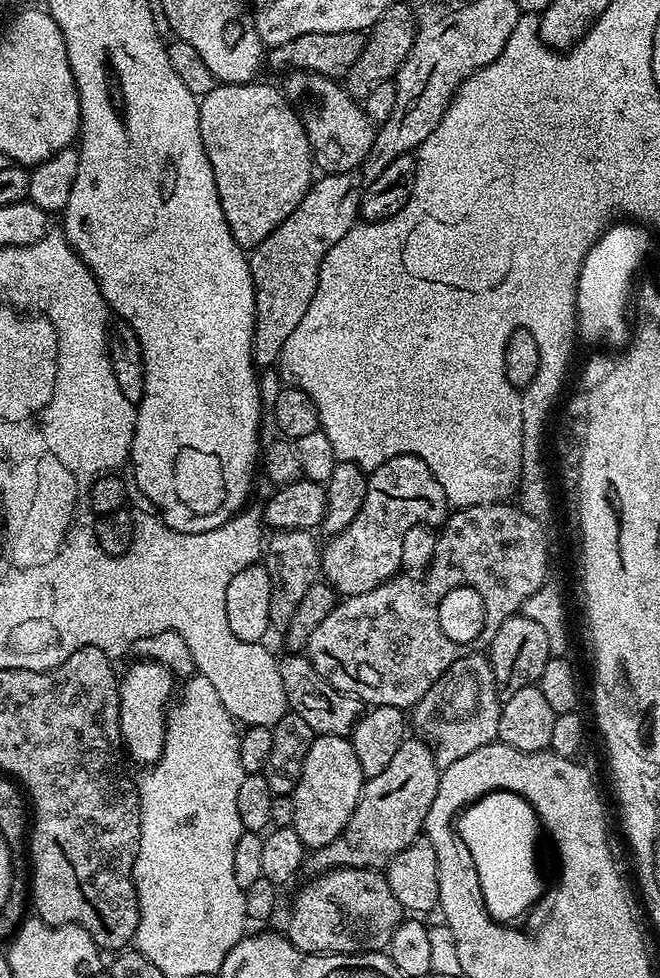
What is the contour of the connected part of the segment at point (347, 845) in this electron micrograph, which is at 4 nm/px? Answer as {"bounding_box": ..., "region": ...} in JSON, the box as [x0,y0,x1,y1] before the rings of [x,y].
{"bounding_box":[307,738,442,874],"region":[[[405,738],[394,758],[390,758],[386,770],[365,779],[358,806],[354,814],[350,814],[350,822],[346,822],[342,834],[307,857],[309,873],[319,874],[330,868],[383,869],[425,831],[424,823],[434,794],[438,794],[442,770],[436,765],[432,749],[423,739],[415,739]]]}

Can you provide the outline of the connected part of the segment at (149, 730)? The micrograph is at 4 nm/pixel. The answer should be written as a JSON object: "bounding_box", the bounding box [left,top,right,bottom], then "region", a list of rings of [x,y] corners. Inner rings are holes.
{"bounding_box":[118,659,174,766],"region":[[[141,659],[133,663],[125,672],[122,672],[118,680],[120,690],[119,739],[127,755],[129,752],[138,763],[144,764],[143,766],[151,766],[159,760],[164,749],[166,709],[173,699],[174,676],[167,668],[154,661]]]}

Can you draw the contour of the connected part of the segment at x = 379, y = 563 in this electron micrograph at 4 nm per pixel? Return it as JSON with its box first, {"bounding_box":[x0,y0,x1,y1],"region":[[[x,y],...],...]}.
{"bounding_box":[320,456,450,597],"region":[[[395,456],[371,469],[366,502],[346,530],[331,537],[320,554],[323,579],[341,597],[366,594],[401,571],[402,538],[415,524],[440,526],[450,515],[444,487],[417,456]]]}

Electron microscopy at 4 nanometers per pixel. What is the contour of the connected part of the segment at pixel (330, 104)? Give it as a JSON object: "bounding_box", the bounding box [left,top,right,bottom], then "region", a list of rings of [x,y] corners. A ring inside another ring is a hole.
{"bounding_box":[282,70,376,174],"region":[[[299,70],[289,71],[287,75],[282,91],[288,103],[296,109],[306,130],[315,167],[324,174],[353,172],[360,167],[366,154],[370,154],[370,146],[374,146],[376,141],[376,128],[363,107],[344,86],[338,86],[337,81],[329,76]]]}

